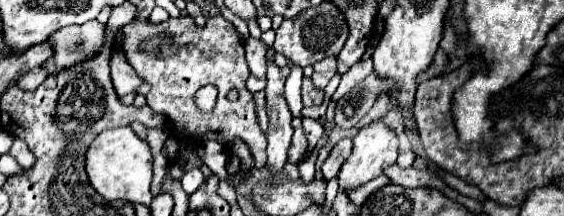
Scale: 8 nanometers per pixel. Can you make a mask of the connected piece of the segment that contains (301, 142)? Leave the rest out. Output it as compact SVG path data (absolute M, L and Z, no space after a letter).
M295 117L293 119L293 141L291 141L291 147L287 153L287 155L291 155L291 163L299 165L307 155L307 147L309 145L307 145L307 137L305 137L303 127L301 127L301 119Z

